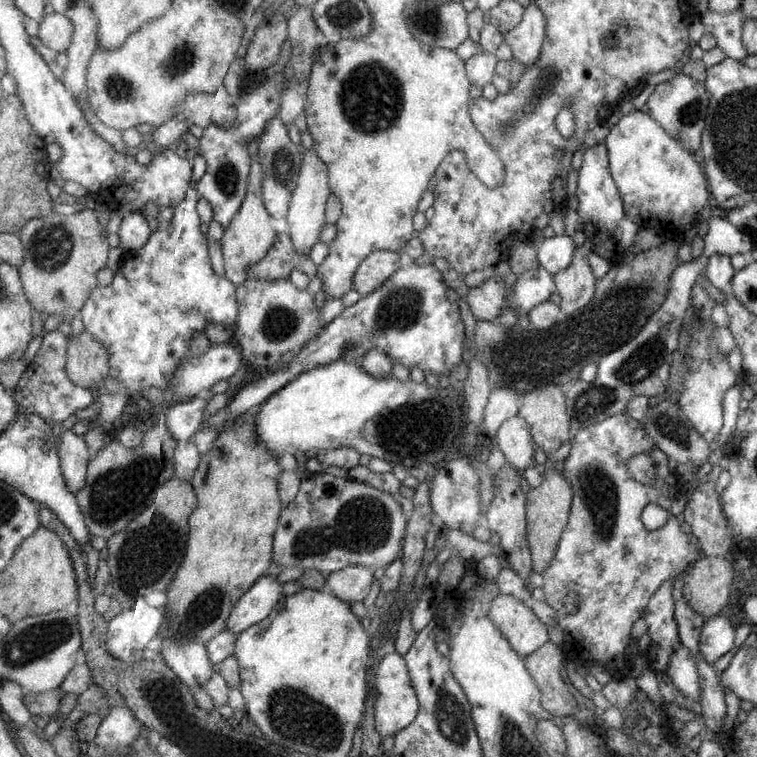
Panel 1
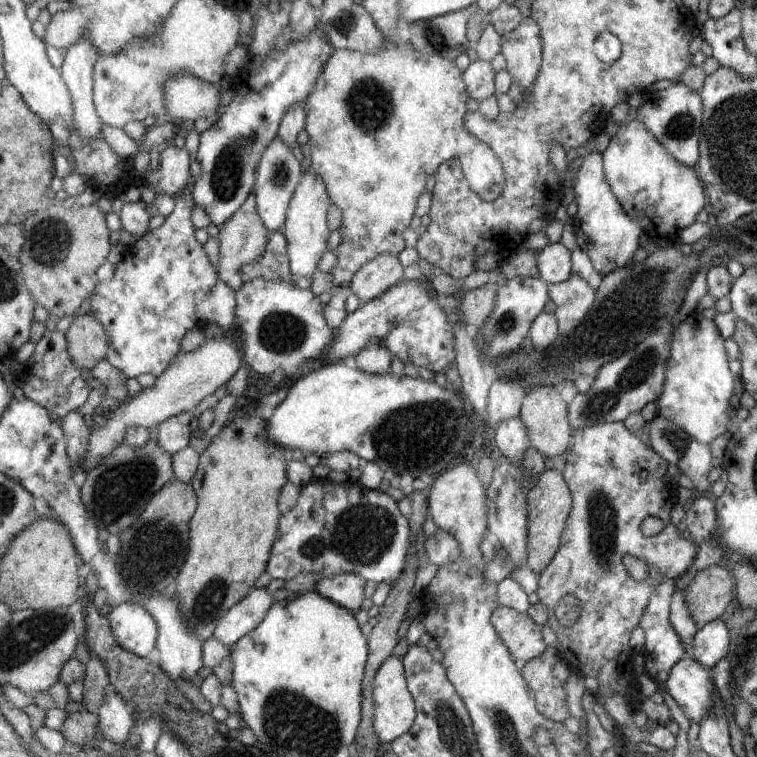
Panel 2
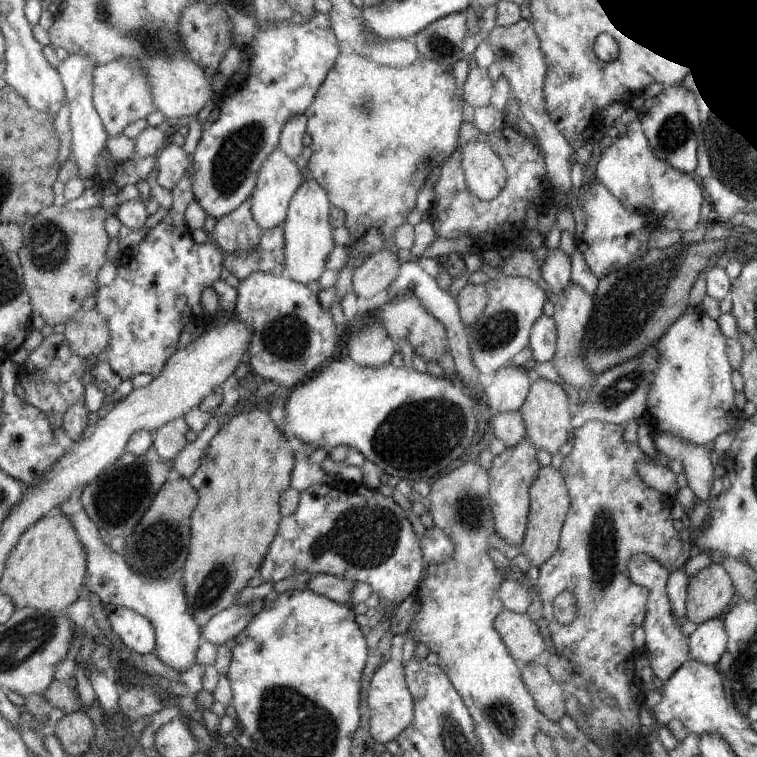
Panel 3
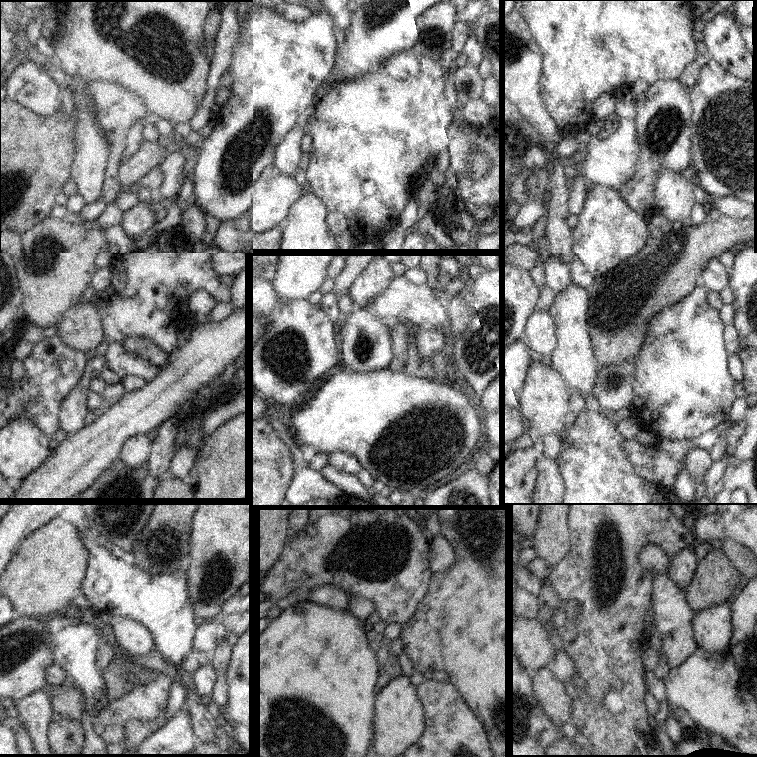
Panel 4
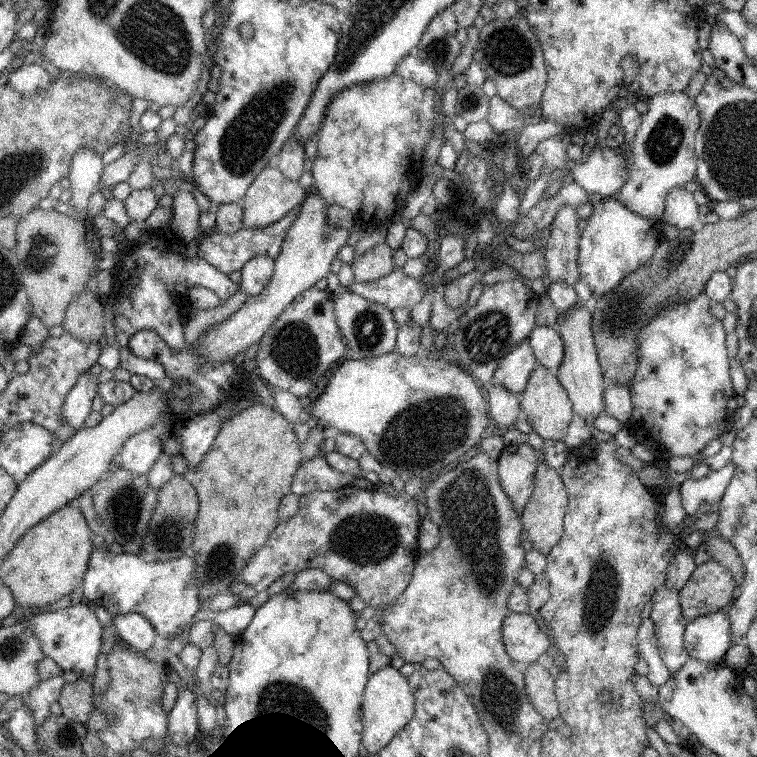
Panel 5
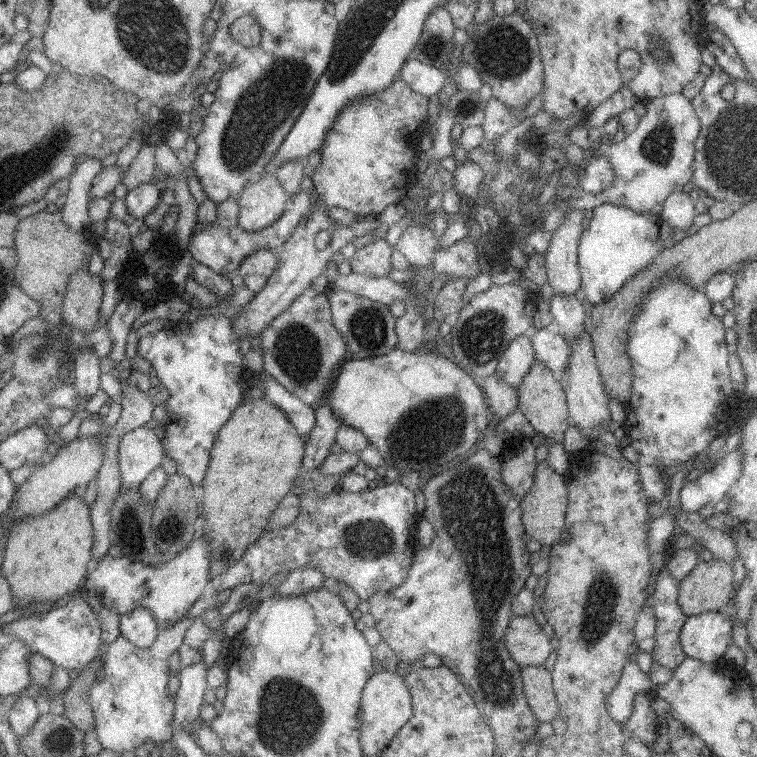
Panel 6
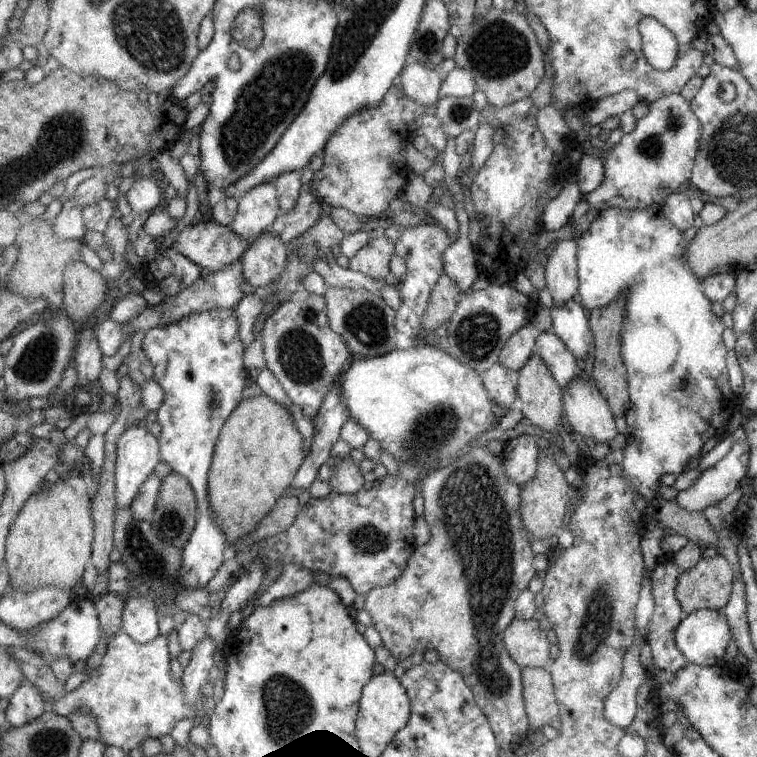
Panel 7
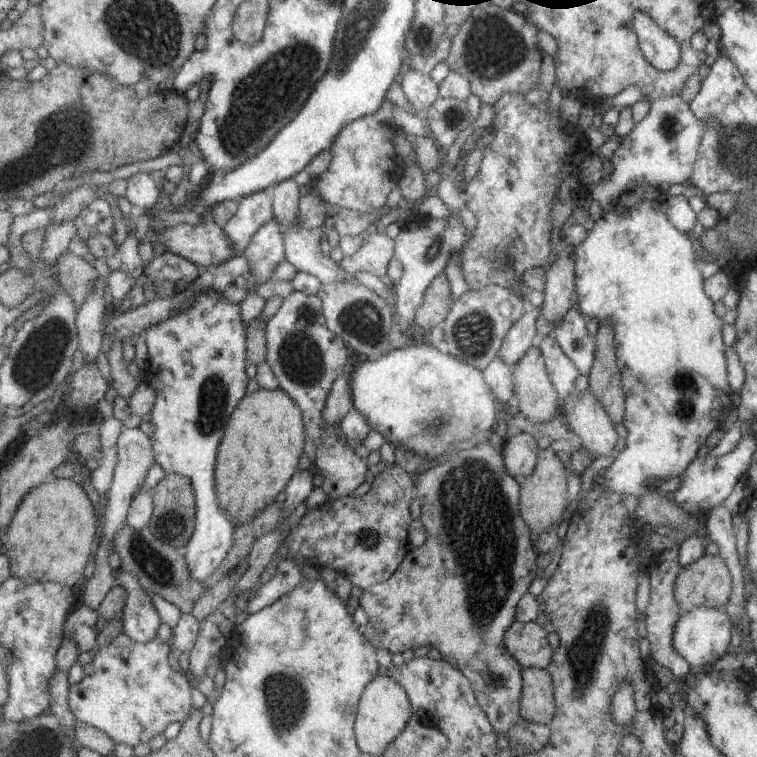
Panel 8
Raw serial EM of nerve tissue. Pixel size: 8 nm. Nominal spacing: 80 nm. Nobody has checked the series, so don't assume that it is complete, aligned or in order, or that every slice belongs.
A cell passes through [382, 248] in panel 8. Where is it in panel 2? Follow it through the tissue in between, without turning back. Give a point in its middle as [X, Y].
[382, 273]

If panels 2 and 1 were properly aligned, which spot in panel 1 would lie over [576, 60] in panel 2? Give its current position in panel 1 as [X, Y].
[577, 53]

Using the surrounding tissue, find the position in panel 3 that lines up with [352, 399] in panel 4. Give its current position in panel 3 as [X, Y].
[356, 388]

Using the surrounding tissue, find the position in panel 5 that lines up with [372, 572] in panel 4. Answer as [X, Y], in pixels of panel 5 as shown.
[362, 559]

